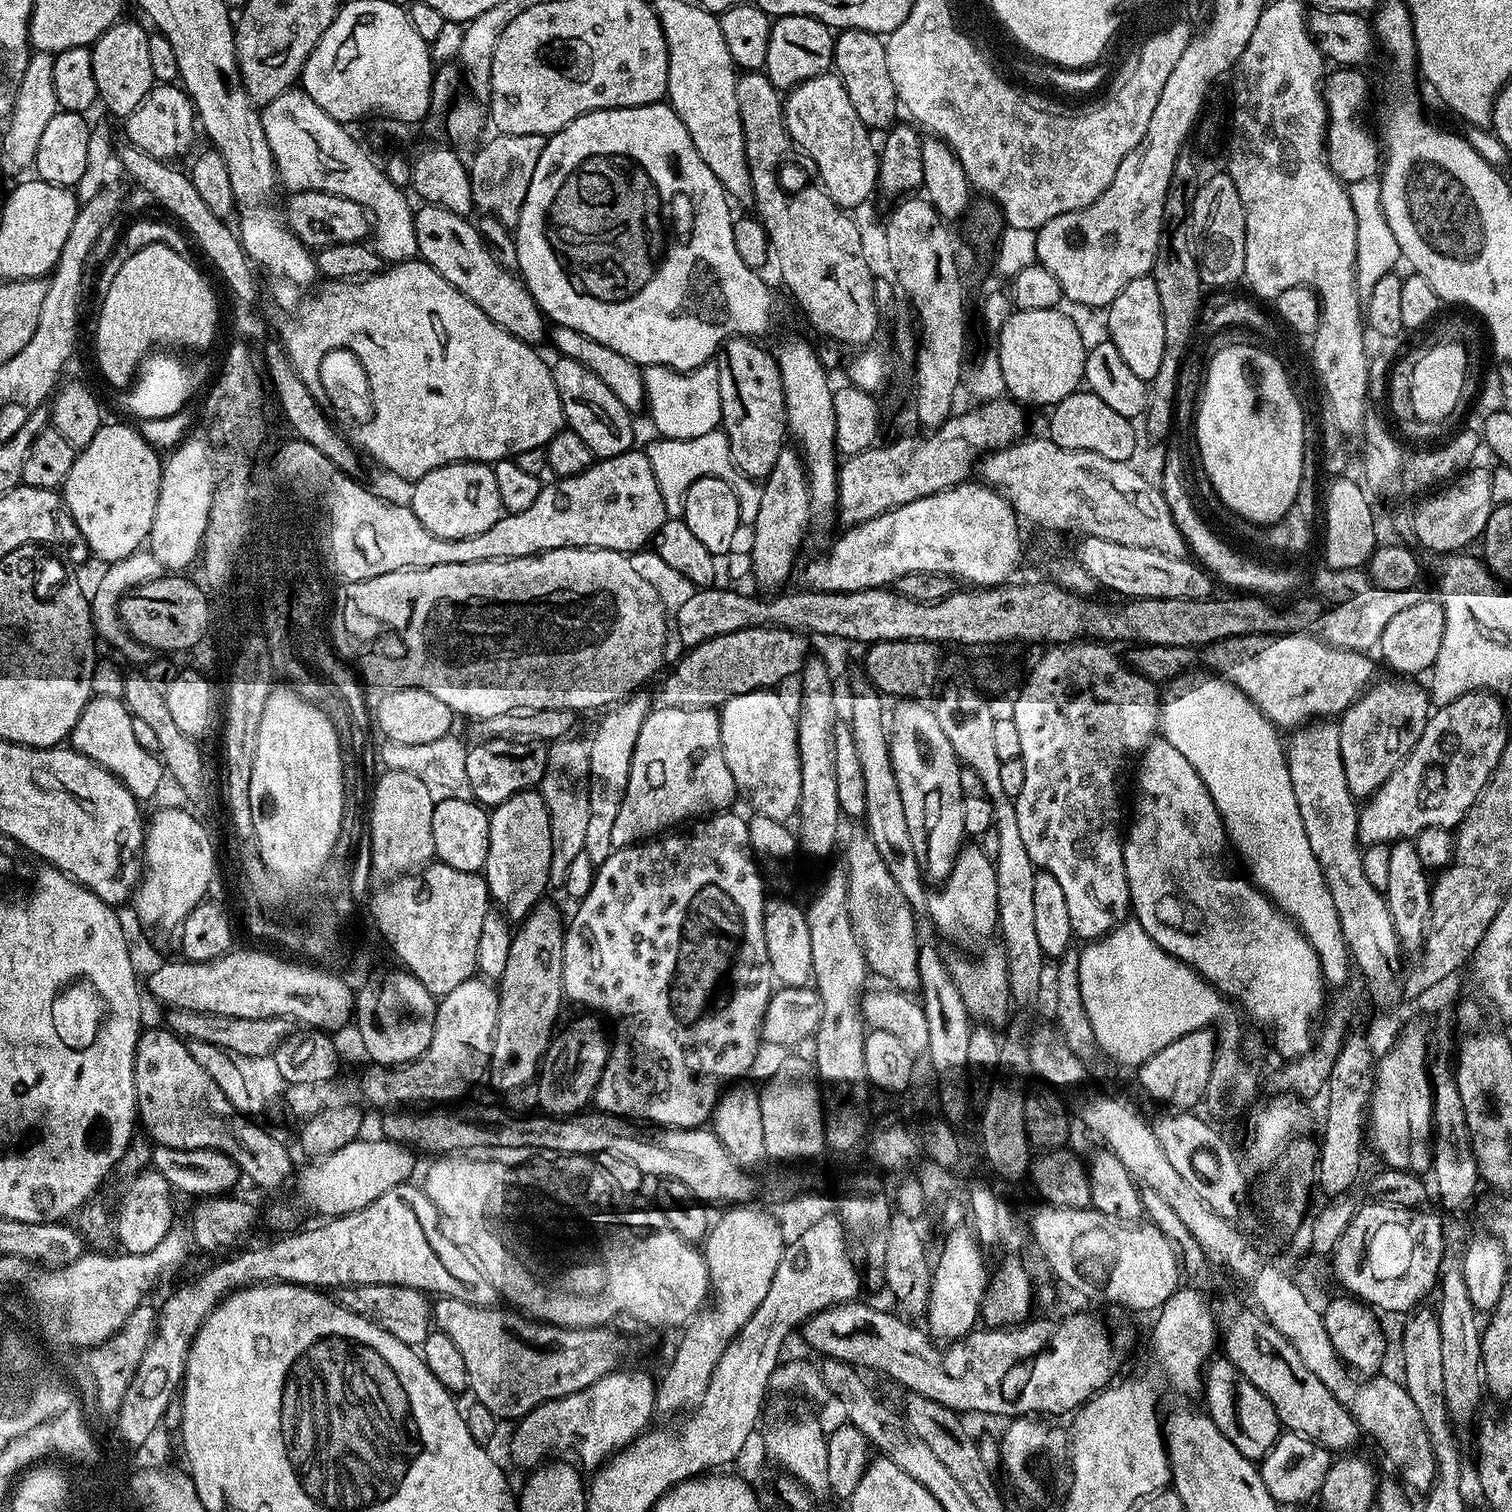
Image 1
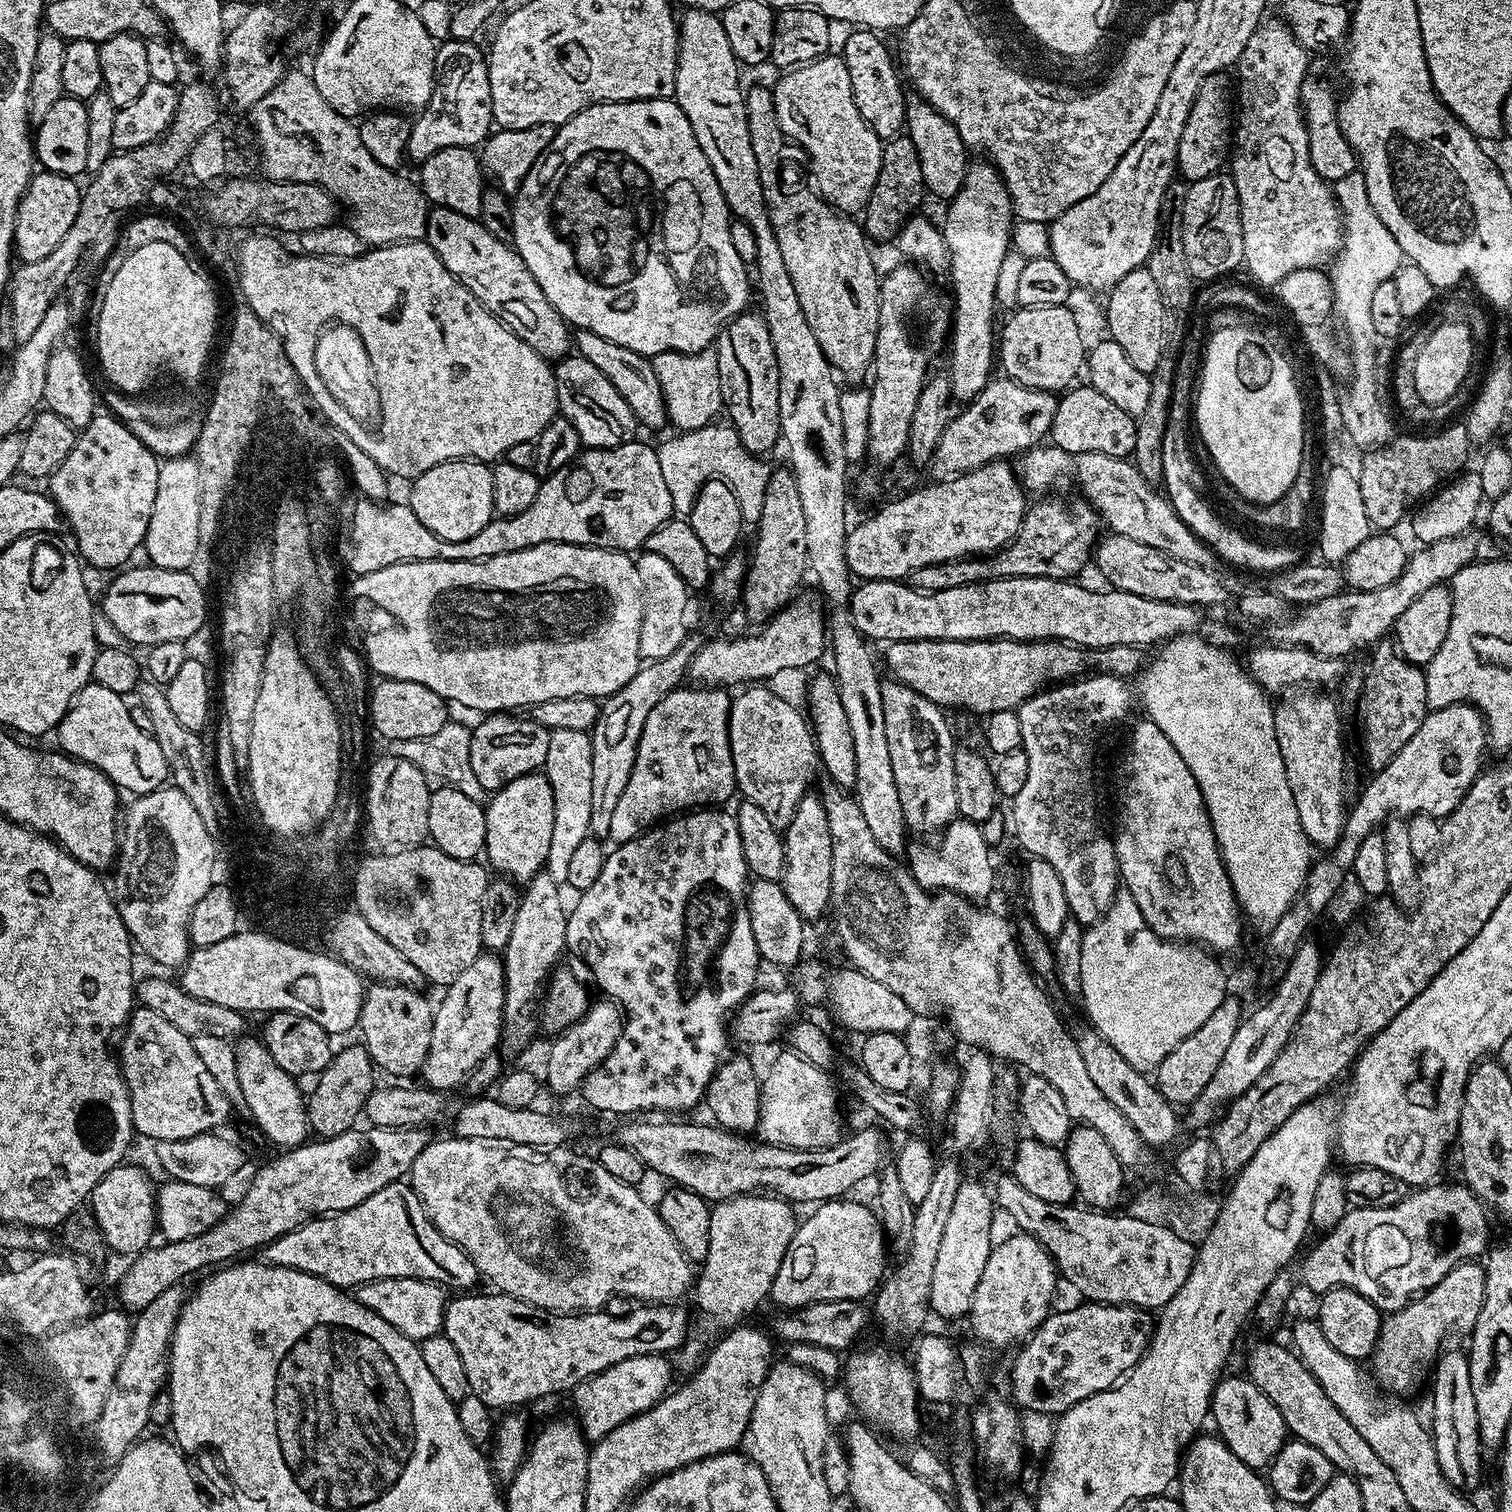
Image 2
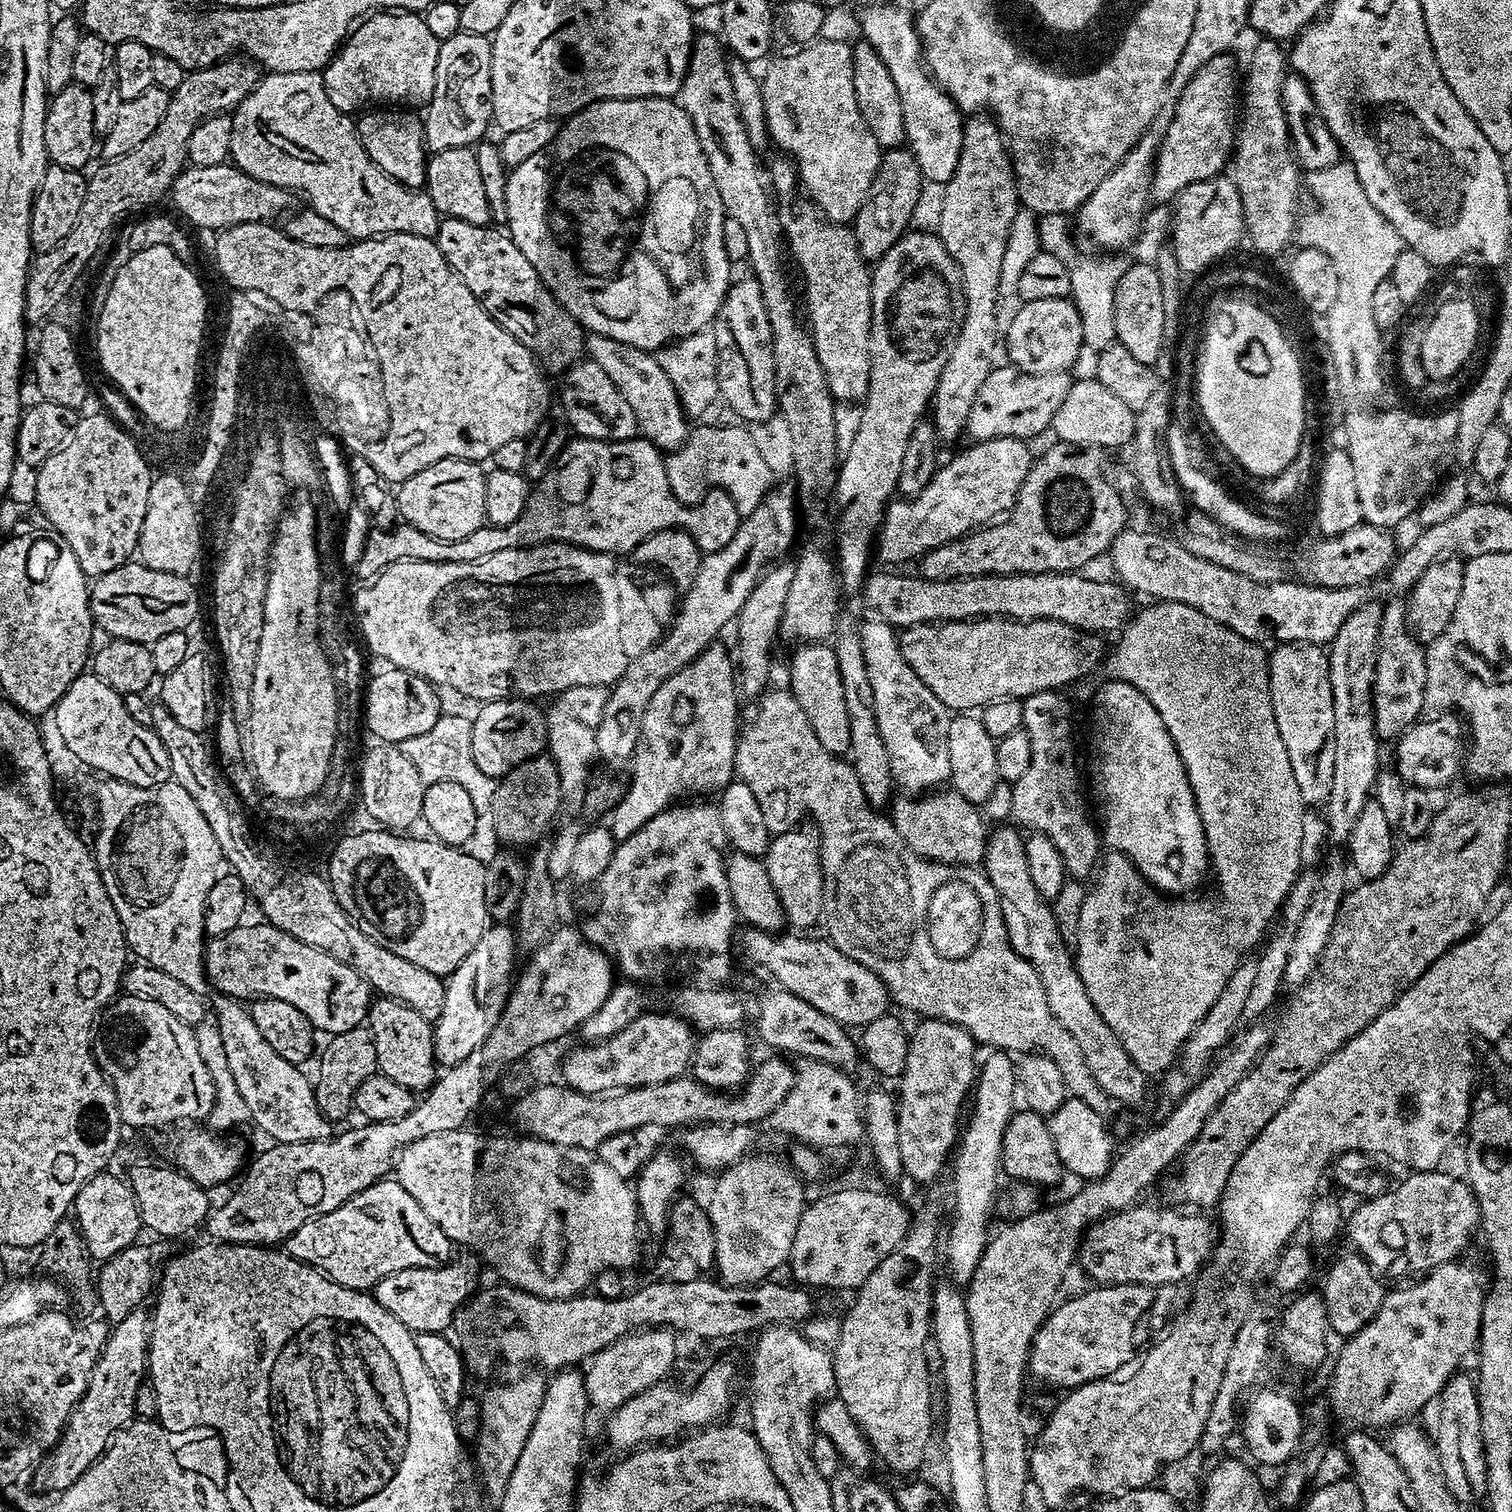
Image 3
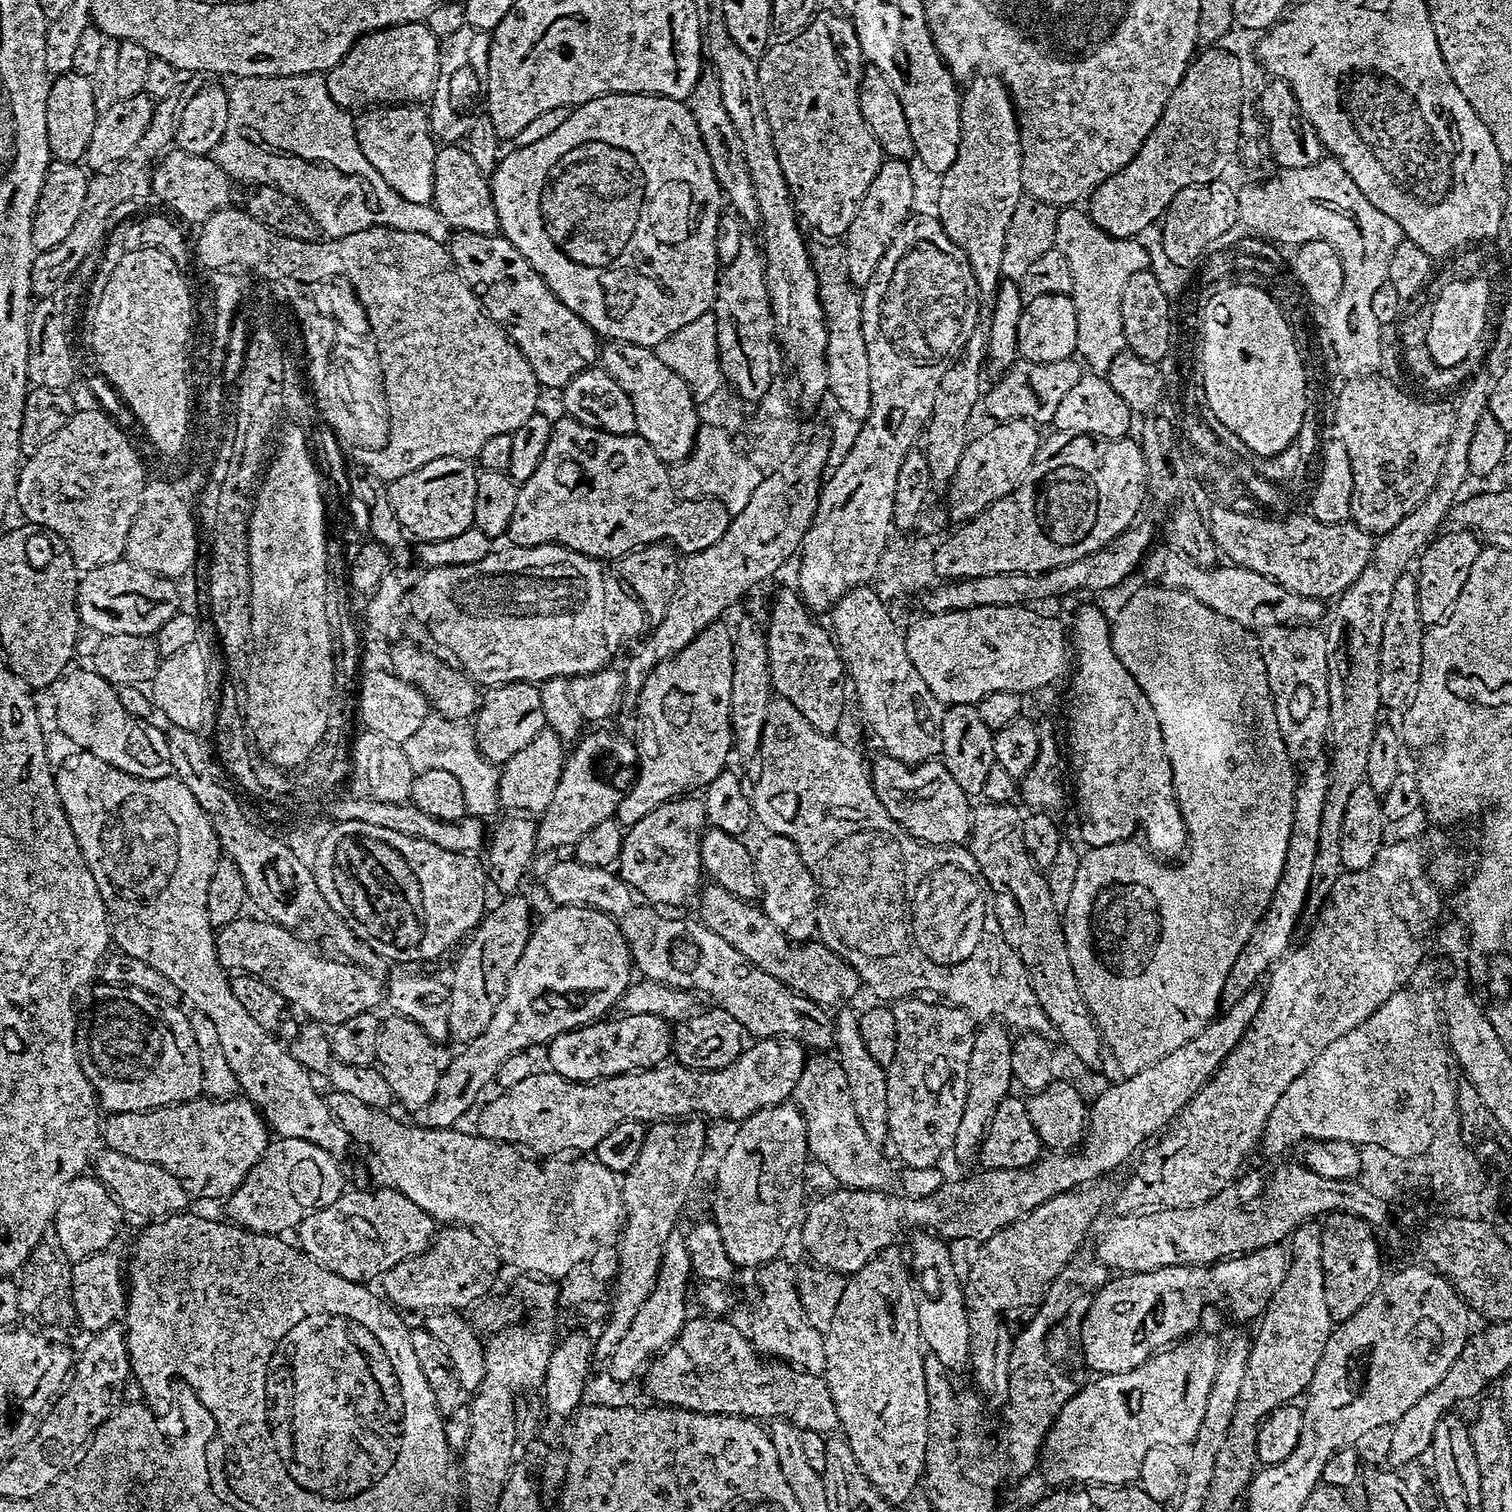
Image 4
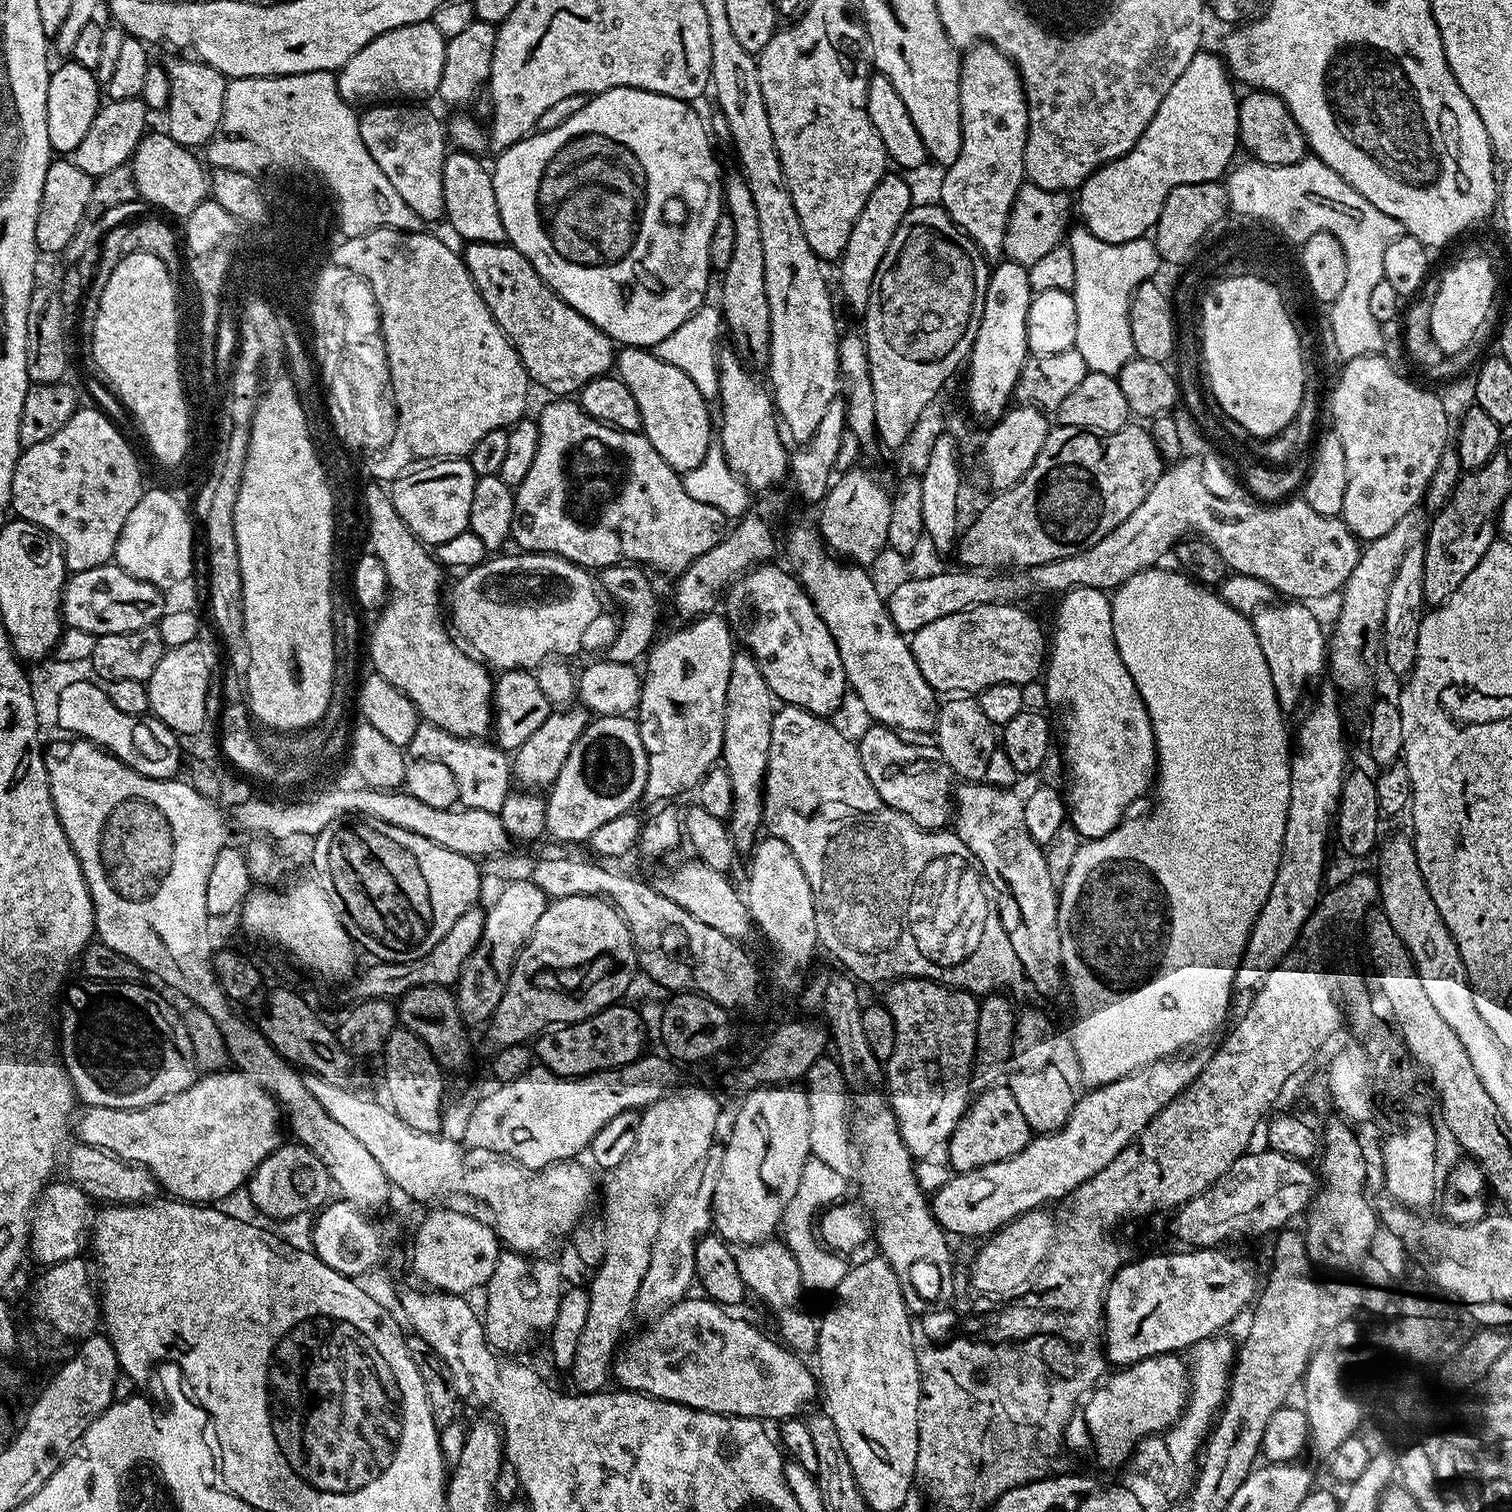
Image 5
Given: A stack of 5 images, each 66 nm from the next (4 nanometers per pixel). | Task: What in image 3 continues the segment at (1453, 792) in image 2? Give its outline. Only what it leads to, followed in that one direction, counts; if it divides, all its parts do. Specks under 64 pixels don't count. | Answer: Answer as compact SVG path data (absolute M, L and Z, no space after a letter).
M1451 715L1436 716L1433 720L1421 719L1399 737L1395 745L1396 768L1400 771L1399 779L1404 779L1408 786L1420 790L1440 788L1462 772L1466 760L1466 728L1459 715Z

